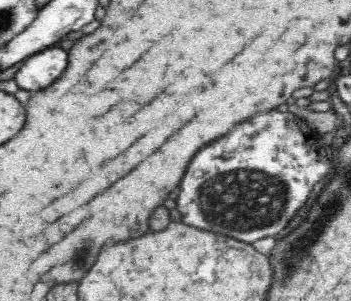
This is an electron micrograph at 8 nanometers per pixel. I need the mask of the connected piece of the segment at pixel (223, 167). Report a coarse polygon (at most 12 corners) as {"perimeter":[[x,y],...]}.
{"perimeter":[[285,108],[192,157],[186,225],[249,244],[334,167]]}

